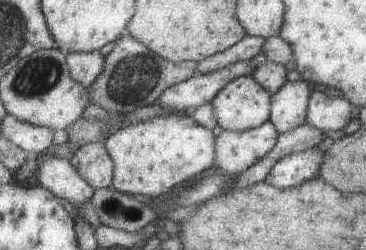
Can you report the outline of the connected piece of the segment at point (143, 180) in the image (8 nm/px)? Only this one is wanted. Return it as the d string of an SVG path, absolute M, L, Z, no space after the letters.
M172 114L133 122L106 138L105 145L115 162L114 188L143 199L164 198L172 188L216 169L217 136L193 116Z

